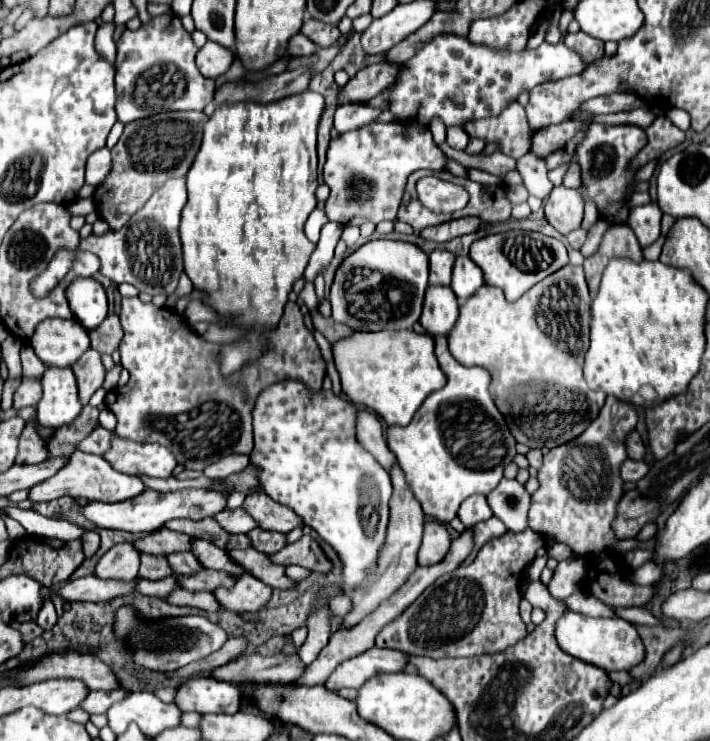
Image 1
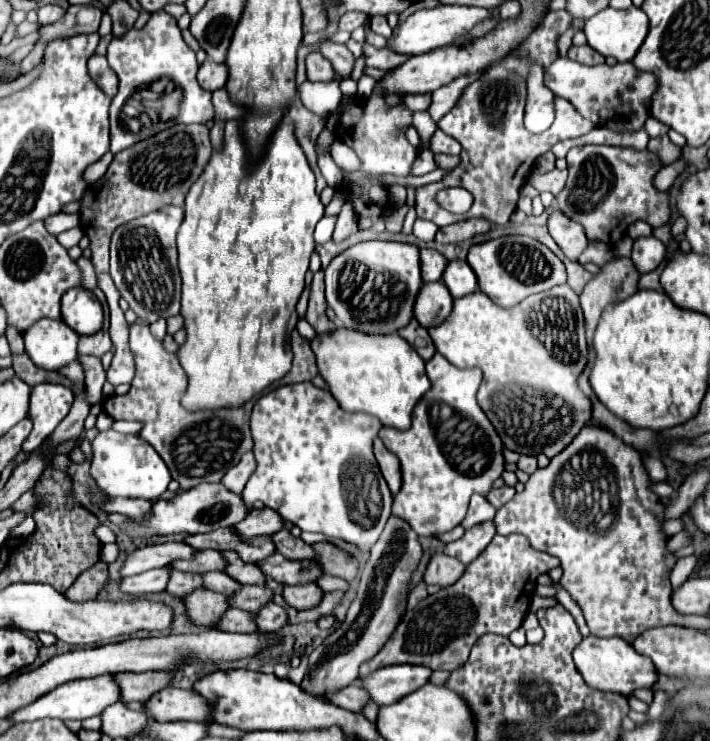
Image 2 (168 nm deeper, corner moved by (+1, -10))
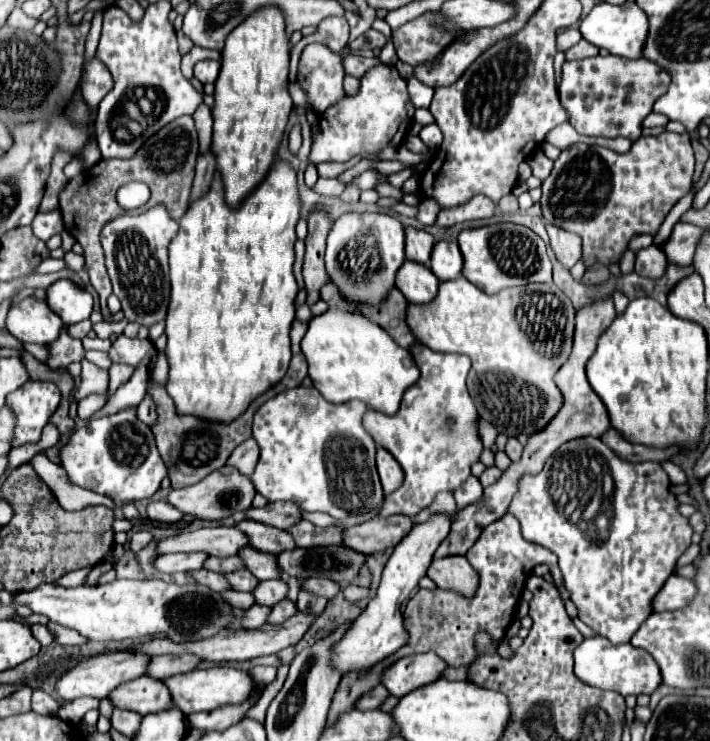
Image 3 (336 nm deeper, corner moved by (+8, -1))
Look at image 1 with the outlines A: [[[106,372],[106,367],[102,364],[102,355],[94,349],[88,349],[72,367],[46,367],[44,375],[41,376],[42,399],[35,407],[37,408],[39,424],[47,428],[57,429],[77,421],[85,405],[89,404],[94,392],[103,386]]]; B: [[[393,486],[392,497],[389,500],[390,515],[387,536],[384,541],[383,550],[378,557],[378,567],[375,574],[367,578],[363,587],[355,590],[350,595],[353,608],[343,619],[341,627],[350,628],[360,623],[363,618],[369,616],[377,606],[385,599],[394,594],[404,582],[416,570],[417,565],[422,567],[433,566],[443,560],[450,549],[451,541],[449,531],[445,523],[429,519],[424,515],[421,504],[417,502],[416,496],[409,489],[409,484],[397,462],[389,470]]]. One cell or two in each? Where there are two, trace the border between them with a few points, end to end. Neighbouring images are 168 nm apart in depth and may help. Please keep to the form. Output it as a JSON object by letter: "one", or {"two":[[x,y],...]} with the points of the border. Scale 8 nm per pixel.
{"A":{"two":[[71,367],[77,383],[79,399],[84,405]]},"B":{"two":[[428,518],[423,523],[422,537],[416,552],[417,564]]}}

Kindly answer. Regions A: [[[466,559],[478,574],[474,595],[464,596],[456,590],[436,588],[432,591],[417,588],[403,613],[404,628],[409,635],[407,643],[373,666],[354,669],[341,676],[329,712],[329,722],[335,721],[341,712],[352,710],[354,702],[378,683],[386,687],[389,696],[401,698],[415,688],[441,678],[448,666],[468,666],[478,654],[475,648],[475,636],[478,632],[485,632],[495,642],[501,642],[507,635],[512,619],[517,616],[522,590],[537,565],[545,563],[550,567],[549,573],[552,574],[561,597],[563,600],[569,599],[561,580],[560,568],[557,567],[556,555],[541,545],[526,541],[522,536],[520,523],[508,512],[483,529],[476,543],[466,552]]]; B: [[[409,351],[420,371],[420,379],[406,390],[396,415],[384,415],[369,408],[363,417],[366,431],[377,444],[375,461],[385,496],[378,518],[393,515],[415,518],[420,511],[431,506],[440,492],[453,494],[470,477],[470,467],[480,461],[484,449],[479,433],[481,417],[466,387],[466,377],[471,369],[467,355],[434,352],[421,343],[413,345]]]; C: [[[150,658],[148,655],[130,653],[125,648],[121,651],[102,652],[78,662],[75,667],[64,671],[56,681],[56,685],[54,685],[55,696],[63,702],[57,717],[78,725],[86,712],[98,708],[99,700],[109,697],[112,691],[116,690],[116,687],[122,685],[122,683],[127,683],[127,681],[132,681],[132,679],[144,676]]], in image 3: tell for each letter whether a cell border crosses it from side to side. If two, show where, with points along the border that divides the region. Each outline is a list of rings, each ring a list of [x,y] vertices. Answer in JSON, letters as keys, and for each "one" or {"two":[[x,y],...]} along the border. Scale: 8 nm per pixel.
{"A":{"two":[[448,665],[433,651],[408,654],[390,664],[381,673],[378,682]]},"B":{"two":[[377,446],[383,446],[403,471],[403,480],[400,485],[392,492],[384,495]]},"C":{"two":[[98,700],[92,697],[78,697],[72,702],[63,704]]}}

